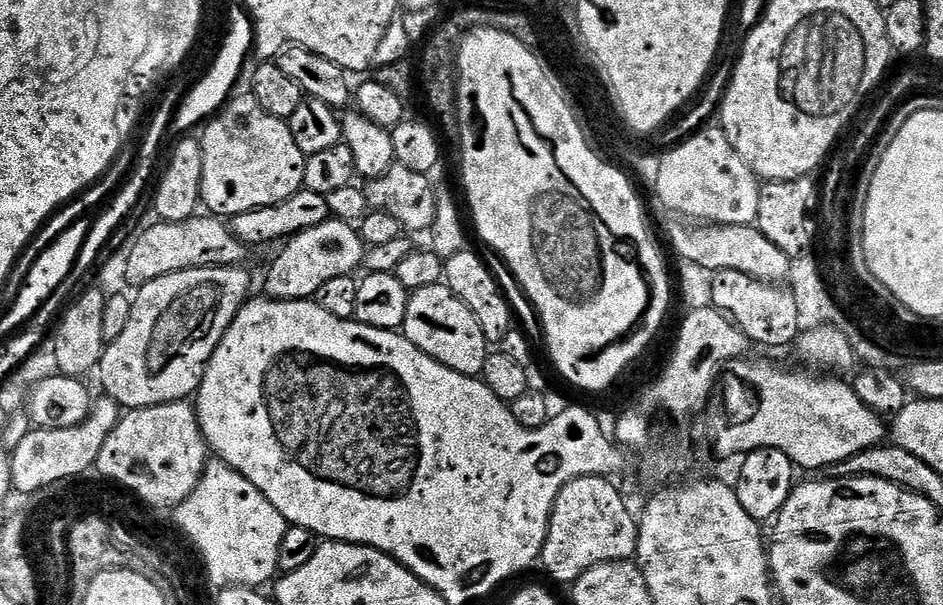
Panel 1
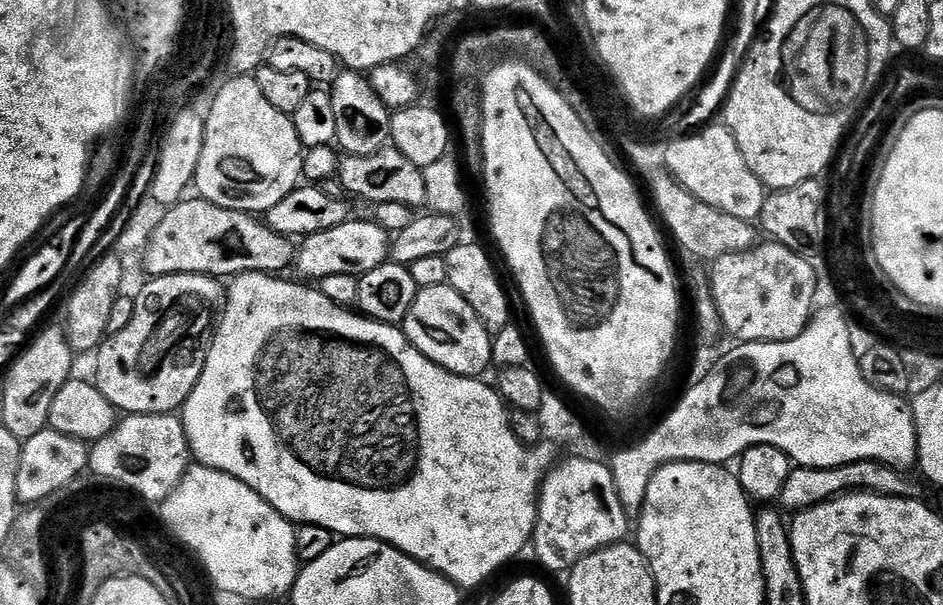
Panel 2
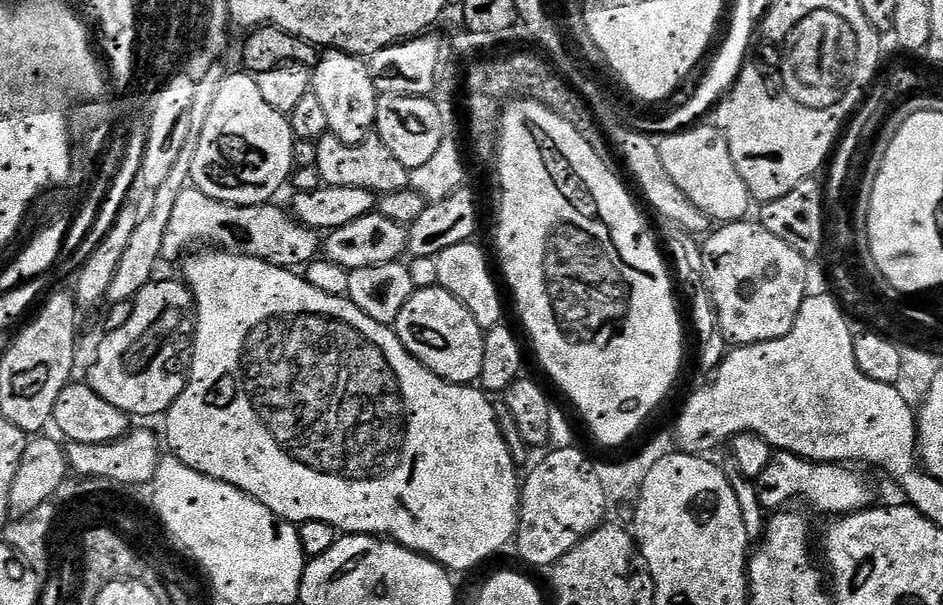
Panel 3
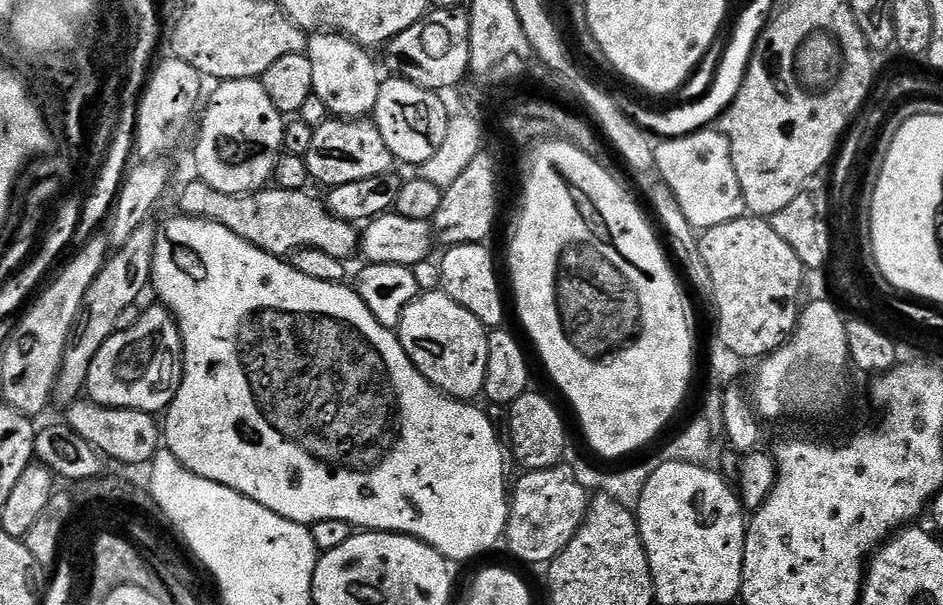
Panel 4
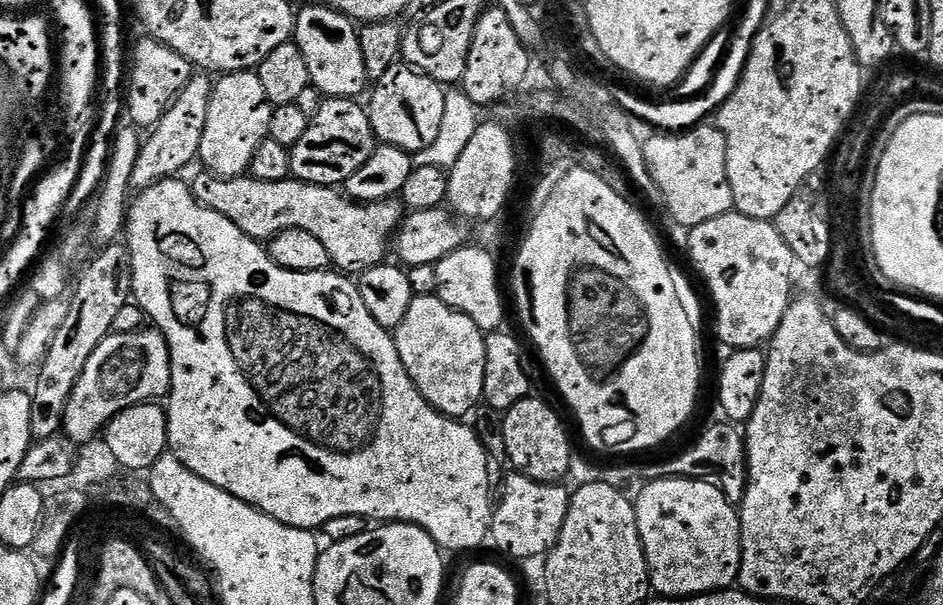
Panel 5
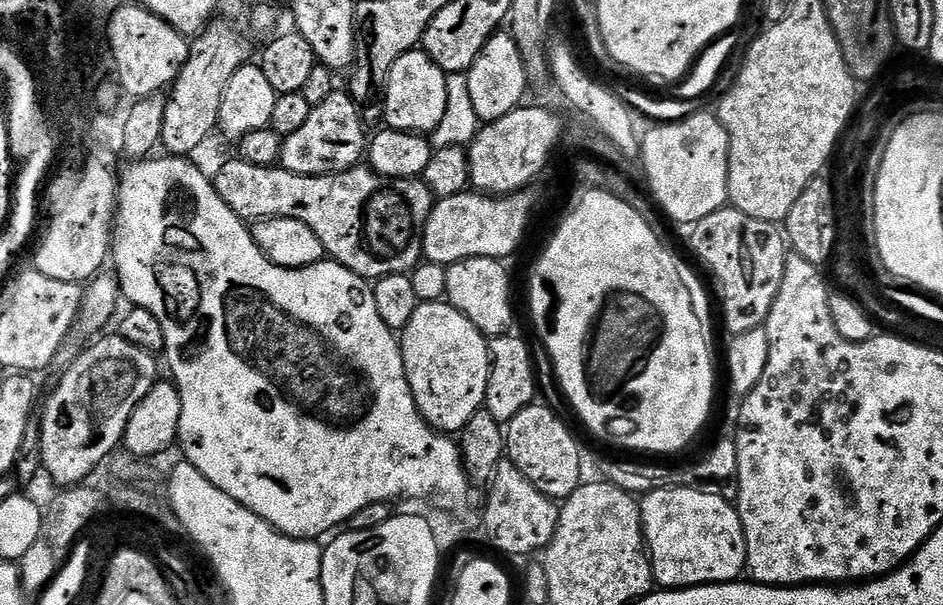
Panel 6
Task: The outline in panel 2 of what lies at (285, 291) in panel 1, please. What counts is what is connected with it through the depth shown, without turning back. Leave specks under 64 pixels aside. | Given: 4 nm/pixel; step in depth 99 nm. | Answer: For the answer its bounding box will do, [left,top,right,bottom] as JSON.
[294,218,390,282]

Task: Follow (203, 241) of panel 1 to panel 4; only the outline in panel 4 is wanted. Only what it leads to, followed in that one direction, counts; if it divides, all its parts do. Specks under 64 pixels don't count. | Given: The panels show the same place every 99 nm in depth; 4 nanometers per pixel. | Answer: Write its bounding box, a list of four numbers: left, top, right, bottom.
[179,178,358,261]

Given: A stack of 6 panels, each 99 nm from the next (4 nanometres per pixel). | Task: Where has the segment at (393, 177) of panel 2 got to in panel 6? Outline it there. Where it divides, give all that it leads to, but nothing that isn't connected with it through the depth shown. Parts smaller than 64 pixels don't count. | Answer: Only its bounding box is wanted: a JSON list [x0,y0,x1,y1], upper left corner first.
[279,90,369,176]

